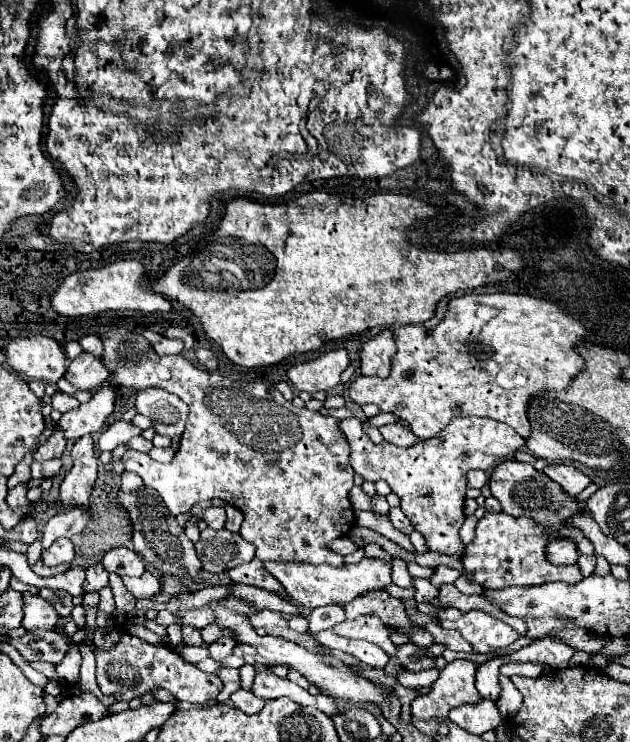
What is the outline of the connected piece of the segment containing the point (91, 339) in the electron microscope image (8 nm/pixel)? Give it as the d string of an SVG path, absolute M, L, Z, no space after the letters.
M97 335L81 337L79 343L81 343L81 347L83 347L87 353L91 353L93 357L97 357L97 359L103 361L103 341L101 341Z

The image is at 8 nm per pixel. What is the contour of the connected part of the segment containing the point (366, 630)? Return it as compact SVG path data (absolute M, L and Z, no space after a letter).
M363 615L359 619L355 619L355 621L347 619L347 621L339 623L339 625L335 625L333 631L337 635L345 637L345 639L363 639L363 641L379 645L389 655L397 655L407 671L423 671L423 669L431 669L433 667L431 659L423 659L421 663L409 663L409 655L413 655L419 649L413 643L411 645L403 645L403 647L395 647L391 643L391 639L387 637L387 627L383 625L383 621L377 615Z

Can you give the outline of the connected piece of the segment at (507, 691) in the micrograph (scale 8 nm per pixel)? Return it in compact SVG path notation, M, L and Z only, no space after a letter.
M501 675L499 677L499 683L501 683L503 693L501 693L499 701L497 701L497 709L503 715L503 719L509 719L509 715L513 715L515 711L519 711L519 707L523 703L523 697L519 695L519 691L515 689L515 685L511 683L509 677L503 677Z

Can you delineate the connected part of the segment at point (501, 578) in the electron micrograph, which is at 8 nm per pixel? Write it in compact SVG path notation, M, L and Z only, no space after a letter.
M485 513L485 517L477 523L475 541L465 547L463 567L467 571L467 579L479 583L483 589L503 589L503 587L531 587L543 585L549 581L565 581L577 583L583 579L577 563L573 565L555 565L547 559L545 547L547 537L545 529L535 525L535 521L527 517L509 517L507 513Z

